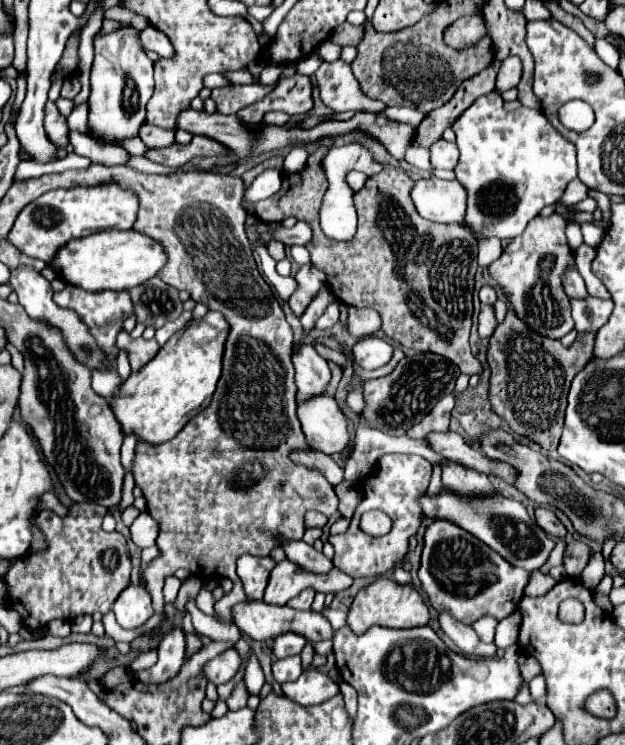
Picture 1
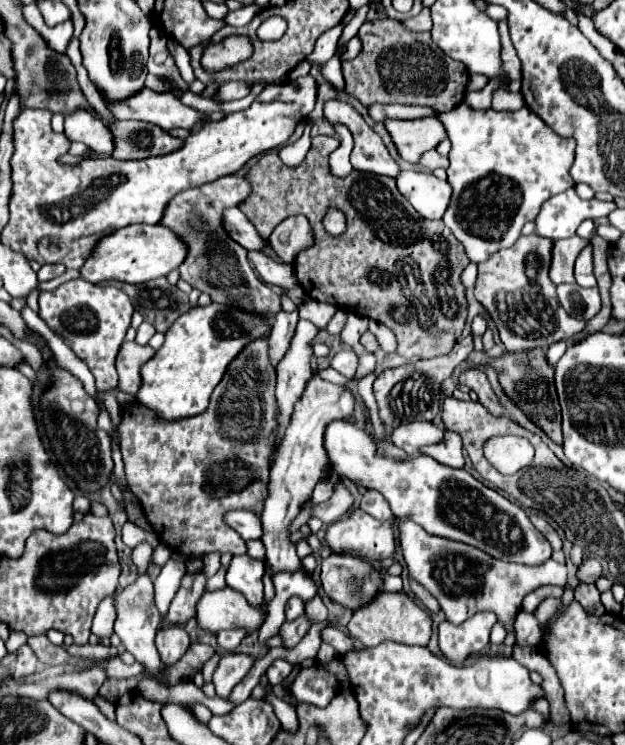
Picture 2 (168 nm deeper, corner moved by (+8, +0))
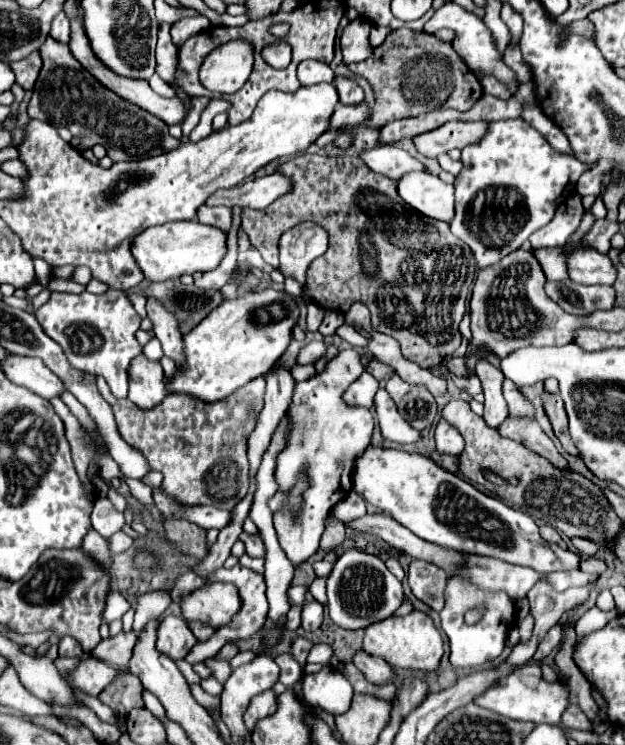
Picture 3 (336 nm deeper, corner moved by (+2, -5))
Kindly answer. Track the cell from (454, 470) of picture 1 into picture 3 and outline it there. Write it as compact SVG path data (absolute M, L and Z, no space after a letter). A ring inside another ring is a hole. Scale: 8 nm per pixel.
M441 419L435 427L435 441L437 441L437 449L447 455L459 455L465 447L461 433L445 419Z

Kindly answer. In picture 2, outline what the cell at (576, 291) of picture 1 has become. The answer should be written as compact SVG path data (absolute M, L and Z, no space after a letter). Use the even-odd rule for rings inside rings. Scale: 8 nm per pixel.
M579 236L555 242L553 262L551 262L551 270L549 270L549 278L555 284L575 284L573 264L575 264L579 250L583 250L583 246L587 246L587 240L583 240Z

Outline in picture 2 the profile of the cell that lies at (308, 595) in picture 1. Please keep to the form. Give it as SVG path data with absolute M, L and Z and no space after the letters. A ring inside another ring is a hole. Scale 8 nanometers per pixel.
M291 598L289 602L287 602L287 606L285 606L285 614L287 614L287 620L291 622L291 620L297 620L299 616L303 616L305 614L305 602L301 600L301 598Z

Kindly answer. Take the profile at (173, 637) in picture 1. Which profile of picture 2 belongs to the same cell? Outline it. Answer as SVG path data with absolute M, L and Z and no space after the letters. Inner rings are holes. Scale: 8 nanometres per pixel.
M167 626L157 632L155 646L161 656L161 662L165 666L173 666L175 662L181 660L185 650L189 648L189 636L181 626Z

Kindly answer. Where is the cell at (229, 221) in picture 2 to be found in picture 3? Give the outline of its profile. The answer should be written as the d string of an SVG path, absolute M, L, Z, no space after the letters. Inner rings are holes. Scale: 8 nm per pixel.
M201 205L197 209L197 219L199 219L199 223L213 225L213 227L221 227L221 231L229 231L229 227L233 223L233 213L231 213L229 207Z

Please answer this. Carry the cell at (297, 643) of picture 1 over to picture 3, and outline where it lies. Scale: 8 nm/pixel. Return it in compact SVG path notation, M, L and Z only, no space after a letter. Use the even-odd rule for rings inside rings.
M307 601L301 611L303 631L317 631L323 623L323 605L317 601Z

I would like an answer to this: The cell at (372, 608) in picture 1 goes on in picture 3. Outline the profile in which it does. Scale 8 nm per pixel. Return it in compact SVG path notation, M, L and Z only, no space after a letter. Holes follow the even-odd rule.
M411 611L405 617L387 617L367 627L363 649L373 657L383 657L393 667L431 673L439 667L439 661L443 657L443 639L427 613Z

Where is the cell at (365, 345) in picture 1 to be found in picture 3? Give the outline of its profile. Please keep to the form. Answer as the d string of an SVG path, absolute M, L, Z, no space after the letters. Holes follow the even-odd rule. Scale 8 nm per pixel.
M351 347L339 351L337 357L327 361L321 373L315 373L307 381L295 383L293 401L287 409L289 431L285 447L277 455L275 481L279 485L279 491L289 493L297 485L299 477L307 475L309 487L301 493L301 505L297 509L285 505L273 513L273 527L277 531L279 543L295 567L317 553L329 511L339 501L343 501L353 487L355 457L371 443L371 411L365 407L351 407L343 401L345 389L363 371L365 367L361 363L361 357Z

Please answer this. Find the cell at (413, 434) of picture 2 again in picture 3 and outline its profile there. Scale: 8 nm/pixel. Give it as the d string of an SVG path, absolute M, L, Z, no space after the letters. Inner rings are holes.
M383 387L377 391L373 405L375 405L379 427L385 439L395 443L413 443L421 439L421 433L413 431L409 422L399 415L395 401L389 397L389 393Z

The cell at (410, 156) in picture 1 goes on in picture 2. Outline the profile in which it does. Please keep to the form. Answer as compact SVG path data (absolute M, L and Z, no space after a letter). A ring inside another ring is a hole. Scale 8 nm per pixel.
M429 150L429 152L425 152L425 154L419 158L417 164L421 164L421 166L427 168L427 170L435 170L435 168L447 168L447 166L449 166L449 160L443 158L443 156L439 156L435 150Z

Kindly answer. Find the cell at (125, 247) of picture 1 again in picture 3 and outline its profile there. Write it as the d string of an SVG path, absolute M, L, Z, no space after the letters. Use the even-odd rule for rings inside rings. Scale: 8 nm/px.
M175 221L145 229L133 239L133 255L149 281L177 279L183 273L193 275L195 271L215 269L227 255L227 233L217 227L201 225L199 221Z

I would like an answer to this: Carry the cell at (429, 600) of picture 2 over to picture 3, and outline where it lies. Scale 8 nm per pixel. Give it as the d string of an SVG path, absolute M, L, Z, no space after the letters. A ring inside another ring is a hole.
M415 559L409 565L407 583L411 587L411 593L435 611L443 609L445 581L447 581L447 573L441 571L437 565L425 563L421 559Z

